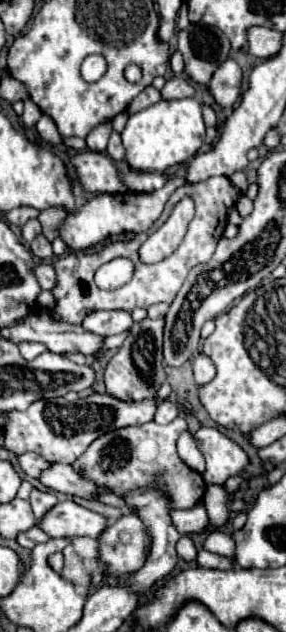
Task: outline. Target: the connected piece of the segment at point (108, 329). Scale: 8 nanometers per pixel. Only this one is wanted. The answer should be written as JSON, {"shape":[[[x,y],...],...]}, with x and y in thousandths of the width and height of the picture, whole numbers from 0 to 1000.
{"shape":[[[329,492],[294,505],[287,517],[350,533],[378,533],[448,524],[462,517],[462,505],[441,492]]]}

